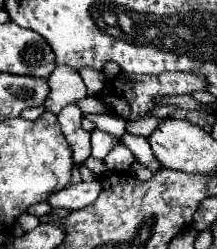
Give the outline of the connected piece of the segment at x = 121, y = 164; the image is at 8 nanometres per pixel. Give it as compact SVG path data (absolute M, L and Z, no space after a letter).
M120 140L118 146L114 148L114 152L104 158L104 164L108 166L110 172L128 172L130 166L134 164L134 160L136 160L134 154L132 154L132 152L122 144L122 140Z

